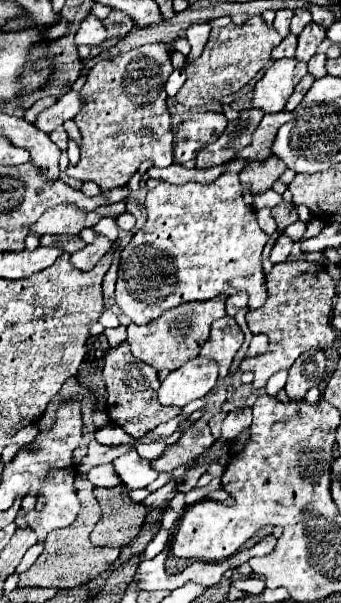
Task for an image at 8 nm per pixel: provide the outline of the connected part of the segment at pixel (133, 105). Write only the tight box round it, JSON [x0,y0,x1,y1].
[68,44,172,190]

